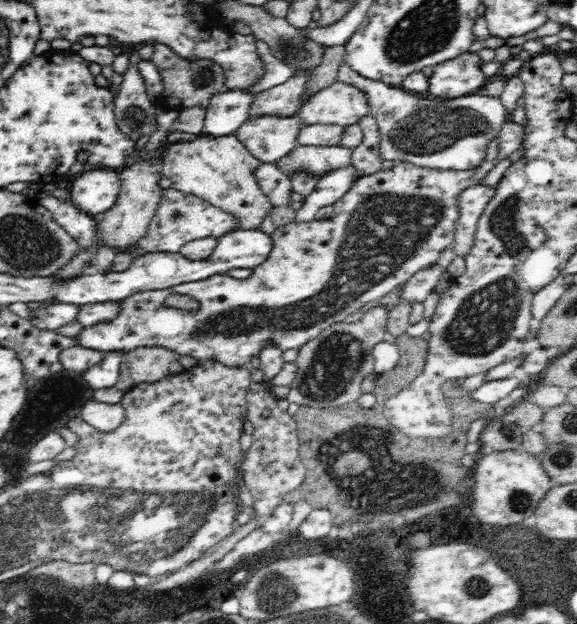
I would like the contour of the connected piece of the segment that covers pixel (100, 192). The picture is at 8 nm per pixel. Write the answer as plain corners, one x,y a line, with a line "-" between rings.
101,167
83,171
70,182
70,201
80,210
96,217
115,205
121,187
119,172

